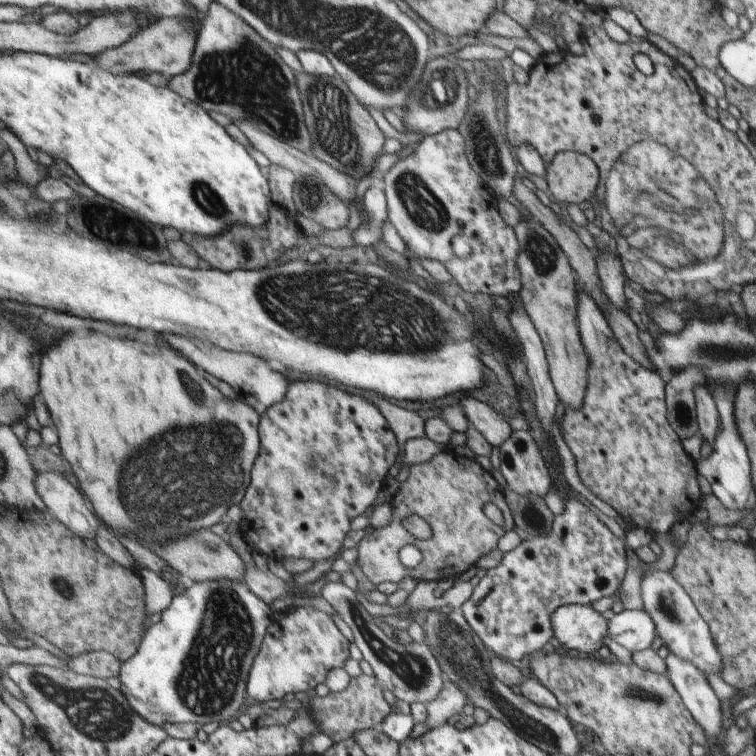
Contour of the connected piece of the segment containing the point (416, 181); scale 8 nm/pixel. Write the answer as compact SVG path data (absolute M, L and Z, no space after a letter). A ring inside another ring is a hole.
M444 129L435 135L426 135L414 152L399 159L385 174L384 194L387 200L387 218L398 234L419 258L440 261L453 274L458 284L468 292L499 296L516 295L522 290L522 276L517 264L520 244L515 228L504 220L500 212L500 194L494 192L476 174L465 155L464 137L456 129ZM456 236L468 236L472 245L469 257L456 256Z

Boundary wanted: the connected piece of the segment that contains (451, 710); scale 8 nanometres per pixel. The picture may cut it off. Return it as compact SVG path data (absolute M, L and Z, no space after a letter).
M443 675L443 689L438 698L426 705L428 716L423 723L427 732L431 732L442 725L446 725L452 716L471 708L466 694L450 679Z

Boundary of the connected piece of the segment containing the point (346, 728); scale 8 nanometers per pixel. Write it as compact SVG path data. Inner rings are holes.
M372 672L370 675L362 673L359 676L350 679L348 688L342 692L330 692L326 698L316 698L316 720L320 720L320 724L324 724L324 734L327 734L334 742L340 743L346 739L352 738L356 731L364 729L374 729L380 726L384 719L391 714L390 705L384 696L384 686Z

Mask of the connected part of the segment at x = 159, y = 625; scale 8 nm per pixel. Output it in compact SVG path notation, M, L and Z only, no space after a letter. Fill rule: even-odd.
M220 579L217 581L196 581L192 587L186 589L184 594L176 594L171 606L161 612L162 619L152 625L145 632L143 636L142 646L140 652L136 653L127 662L124 662L121 668L121 675L119 676L122 684L122 692L127 696L129 704L133 710L136 711L144 720L147 720L153 725L163 727L167 722L176 724L194 723L199 725L210 724L210 722L219 722L221 724L228 724L230 718L237 718L238 710L244 704L246 698L246 680L249 679L248 672L254 666L255 656L259 654L258 650L262 646L266 638L268 627L271 626L272 608L259 596L256 596L244 582L231 581Z

